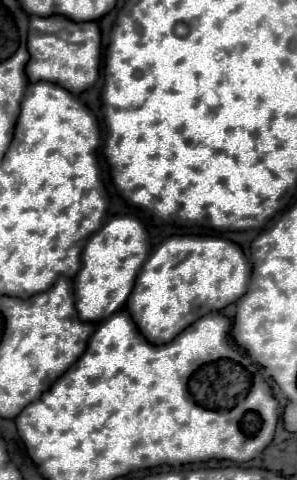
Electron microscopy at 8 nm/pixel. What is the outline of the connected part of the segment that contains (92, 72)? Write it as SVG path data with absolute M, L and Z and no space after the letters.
M31 16L29 20L29 40L27 40L29 62L25 66L29 82L47 80L73 94L81 94L95 84L99 76L99 56L101 56L101 32L97 22L71 22L61 16L41 18Z

